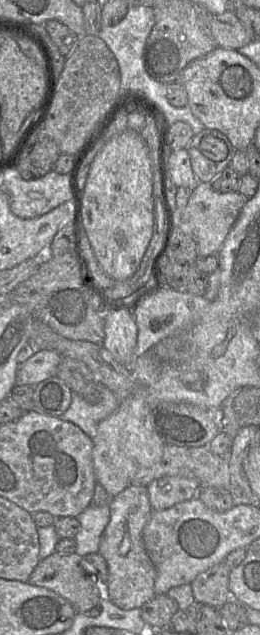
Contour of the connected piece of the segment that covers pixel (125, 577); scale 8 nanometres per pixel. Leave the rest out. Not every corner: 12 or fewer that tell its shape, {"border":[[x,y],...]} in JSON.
{"border":[[97,483],[91,505],[109,504],[98,551],[104,595],[123,610],[155,595],[143,542],[153,512],[147,487],[111,498]]}

